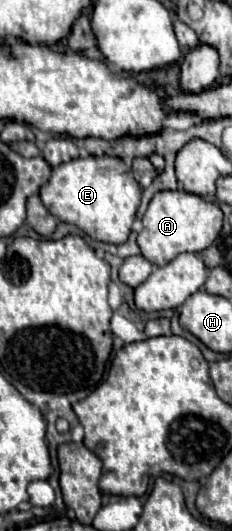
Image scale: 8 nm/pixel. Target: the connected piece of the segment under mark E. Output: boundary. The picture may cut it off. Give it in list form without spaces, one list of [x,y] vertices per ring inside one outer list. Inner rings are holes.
[[[114,156],[76,158],[52,168],[48,184],[40,188],[42,204],[60,222],[68,222],[86,232],[92,240],[122,244],[130,234],[130,226],[140,204],[142,188],[136,184],[132,170]]]

